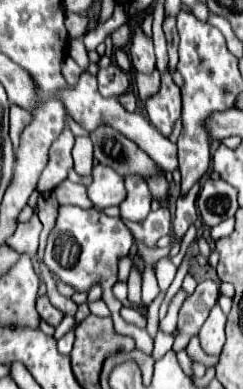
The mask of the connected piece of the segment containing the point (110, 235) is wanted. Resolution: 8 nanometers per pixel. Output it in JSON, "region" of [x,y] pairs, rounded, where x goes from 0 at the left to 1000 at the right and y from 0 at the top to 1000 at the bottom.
{"region":[[[263,527],[263,532],[247,532],[230,584],[206,599],[189,640],[181,640],[181,681],[247,722],[288,733],[313,753],[362,753],[379,743],[379,733],[412,733],[428,748],[428,774],[453,794],[477,853],[543,866],[564,897],[621,910],[634,892],[630,871],[601,848],[506,823],[490,807],[502,779],[461,753],[461,738],[469,738],[477,707],[486,707],[486,671],[502,661],[527,661],[543,625],[551,625],[551,609],[502,563],[436,558],[412,537],[387,537],[387,563],[379,563],[379,542],[362,542],[362,537]]]}

